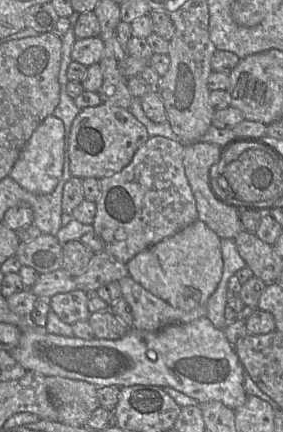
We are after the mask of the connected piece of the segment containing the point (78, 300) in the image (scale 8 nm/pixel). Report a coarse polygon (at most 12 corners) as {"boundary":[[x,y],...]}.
{"boundary":[[79,289],[56,294],[48,303],[69,325],[88,321],[86,292]]}

